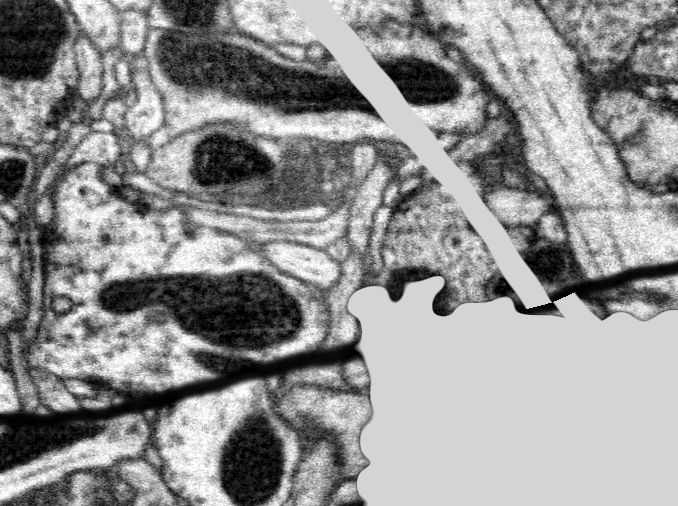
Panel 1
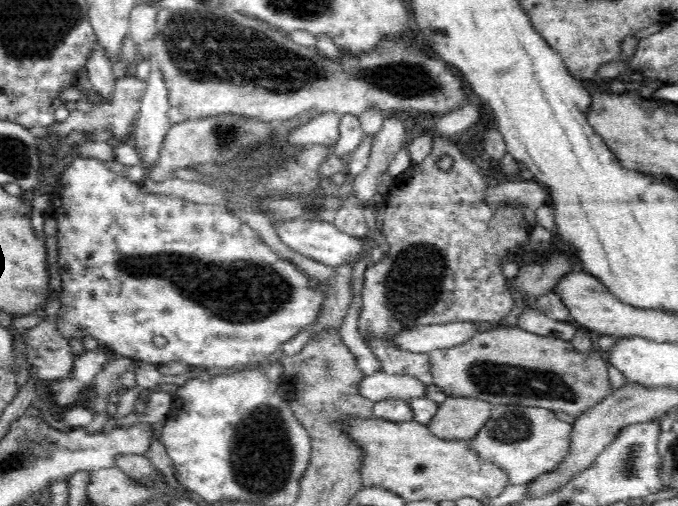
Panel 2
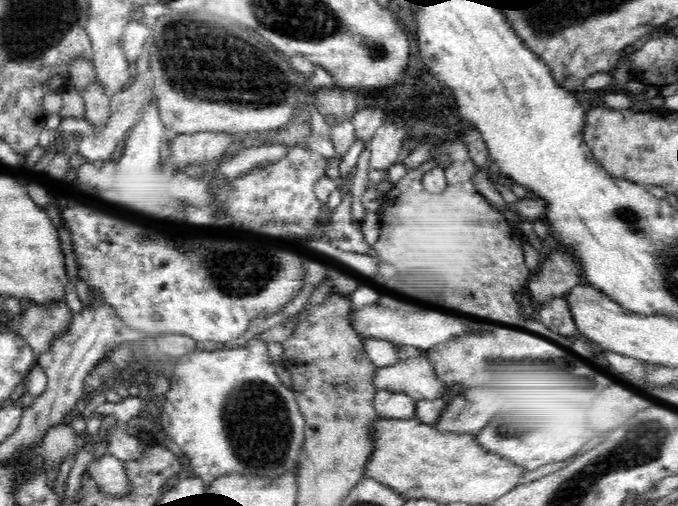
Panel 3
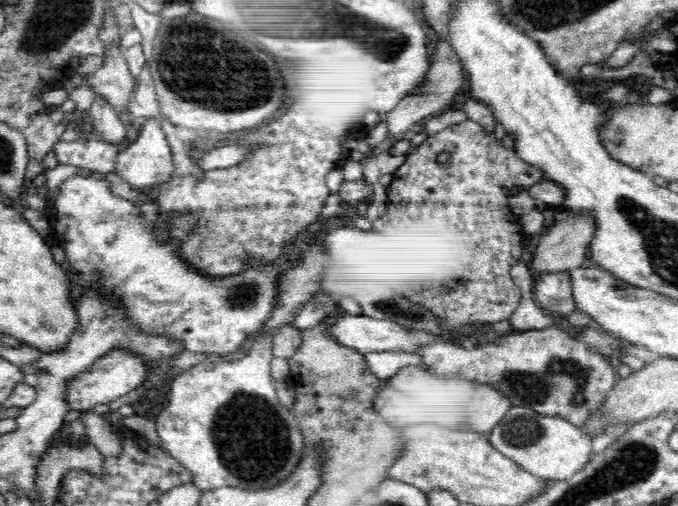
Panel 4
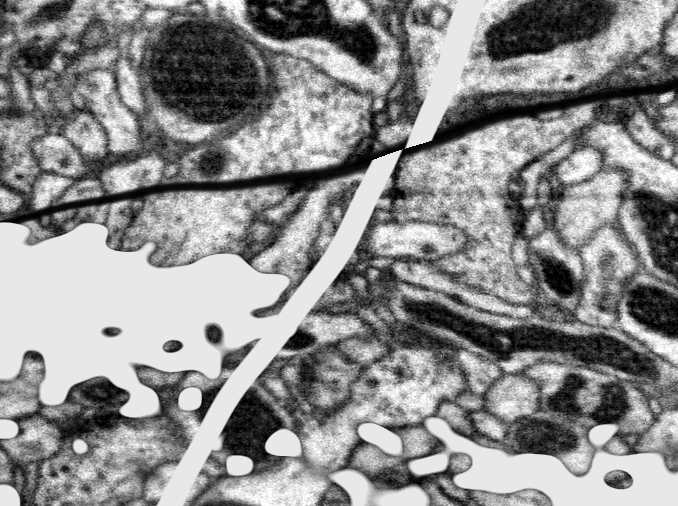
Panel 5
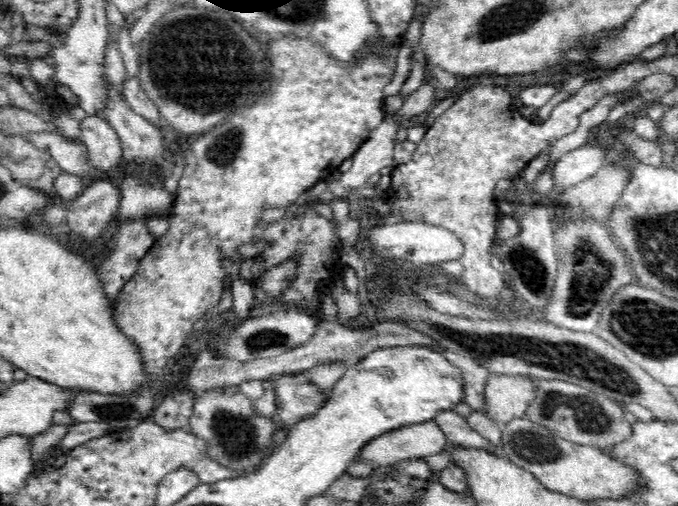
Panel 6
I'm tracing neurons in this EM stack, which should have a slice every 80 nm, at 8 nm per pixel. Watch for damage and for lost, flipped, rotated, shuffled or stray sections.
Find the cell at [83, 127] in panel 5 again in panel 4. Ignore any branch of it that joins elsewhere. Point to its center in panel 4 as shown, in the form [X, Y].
[106, 123]

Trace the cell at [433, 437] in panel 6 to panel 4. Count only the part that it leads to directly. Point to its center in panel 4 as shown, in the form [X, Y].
[333, 385]

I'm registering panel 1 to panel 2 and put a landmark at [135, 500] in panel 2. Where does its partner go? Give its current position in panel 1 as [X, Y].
[123, 499]

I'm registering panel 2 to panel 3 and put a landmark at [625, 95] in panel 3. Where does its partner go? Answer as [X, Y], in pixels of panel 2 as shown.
[632, 87]

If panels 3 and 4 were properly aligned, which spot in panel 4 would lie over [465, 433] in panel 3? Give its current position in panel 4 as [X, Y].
[473, 435]

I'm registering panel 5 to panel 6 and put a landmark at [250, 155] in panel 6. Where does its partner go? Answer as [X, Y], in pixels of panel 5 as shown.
[240, 167]

